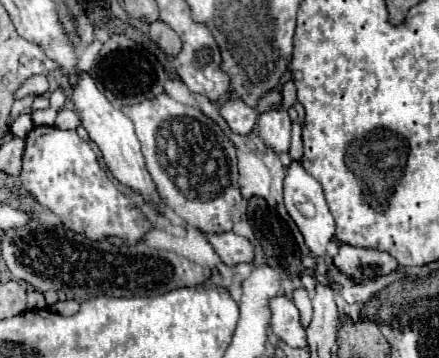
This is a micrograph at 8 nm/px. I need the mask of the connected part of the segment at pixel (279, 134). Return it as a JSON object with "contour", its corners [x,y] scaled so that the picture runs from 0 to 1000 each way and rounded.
{"contour":[[[642,302],[601,313],[588,335],[588,380],[624,419],[624,430],[656,430],[661,413],[661,330]]]}

